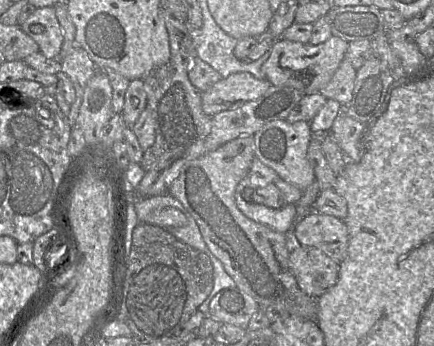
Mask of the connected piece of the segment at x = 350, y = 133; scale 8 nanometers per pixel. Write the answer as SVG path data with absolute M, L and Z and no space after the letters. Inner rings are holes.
M342 111L334 120L330 133L347 157L347 162L359 162L361 152L359 141L365 124L347 116Z

